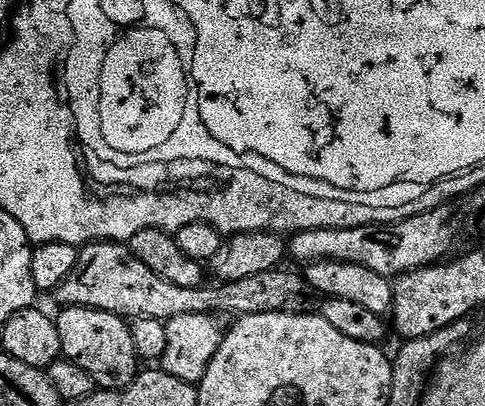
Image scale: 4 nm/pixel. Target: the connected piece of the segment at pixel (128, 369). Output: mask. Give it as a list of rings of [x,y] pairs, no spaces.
[[[72,305],[60,308],[55,317],[57,335],[61,335],[63,357],[77,363],[81,371],[89,371],[100,390],[127,389],[141,372],[137,347],[133,347],[131,326],[126,320],[109,311],[97,311]]]

